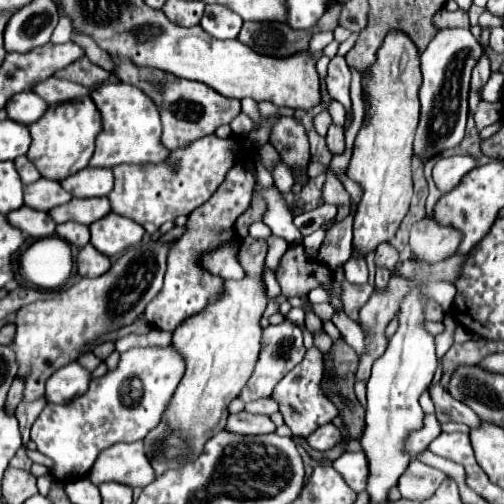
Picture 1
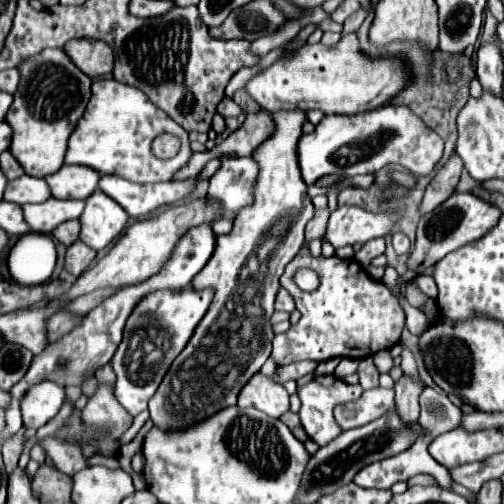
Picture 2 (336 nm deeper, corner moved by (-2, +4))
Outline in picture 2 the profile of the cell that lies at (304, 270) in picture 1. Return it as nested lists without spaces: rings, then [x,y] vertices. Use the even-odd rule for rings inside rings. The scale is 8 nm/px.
[[[301,249],[295,259],[287,265],[281,287],[285,287],[297,303],[301,311],[301,319],[297,325],[291,325],[289,331],[279,333],[273,339],[273,361],[277,367],[289,365],[295,361],[327,361],[333,357],[353,357],[363,359],[371,357],[377,351],[391,349],[401,339],[405,313],[399,305],[399,299],[391,295],[391,291],[373,281],[367,271],[355,259],[339,259],[333,257],[313,257],[311,251]],[[299,267],[311,267],[319,273],[321,285],[313,293],[305,293],[297,289],[293,283],[293,273]]]

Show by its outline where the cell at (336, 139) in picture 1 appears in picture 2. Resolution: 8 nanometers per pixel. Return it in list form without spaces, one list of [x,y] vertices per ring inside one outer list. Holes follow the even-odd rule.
[[[329,207],[315,209],[315,217],[307,223],[307,229],[305,229],[305,245],[303,247],[307,247],[309,239],[317,239],[317,237],[321,239],[321,235],[325,235],[327,221],[329,221]]]

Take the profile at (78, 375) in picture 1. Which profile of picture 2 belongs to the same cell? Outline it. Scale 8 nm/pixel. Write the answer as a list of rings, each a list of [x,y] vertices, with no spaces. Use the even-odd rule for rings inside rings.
[[[43,381],[27,391],[23,397],[23,425],[29,429],[39,429],[51,421],[65,401],[65,387],[55,381]]]

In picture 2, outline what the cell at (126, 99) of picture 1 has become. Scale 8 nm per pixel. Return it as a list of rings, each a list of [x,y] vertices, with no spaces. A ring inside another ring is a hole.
[[[97,79],[93,81],[91,101],[69,137],[65,163],[87,165],[101,175],[119,175],[133,183],[161,183],[171,181],[173,175],[189,163],[191,155],[193,151],[189,147],[187,131],[167,117],[167,113],[163,113],[157,105],[153,105],[139,89],[123,85],[115,79]],[[161,133],[181,139],[181,149],[171,159],[159,159],[151,151],[153,139]]]

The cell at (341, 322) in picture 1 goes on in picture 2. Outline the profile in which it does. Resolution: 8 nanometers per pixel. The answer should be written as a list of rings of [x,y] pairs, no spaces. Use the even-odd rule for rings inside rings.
[[[389,351],[375,353],[373,355],[373,361],[375,361],[375,367],[379,369],[379,373],[387,373],[393,367],[393,357],[389,355]]]

